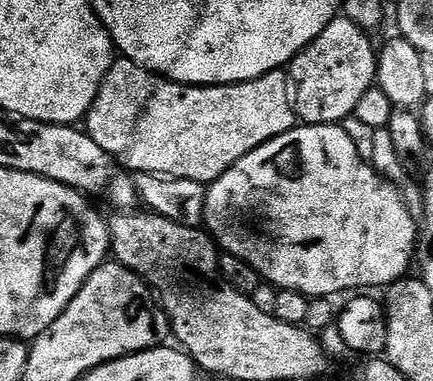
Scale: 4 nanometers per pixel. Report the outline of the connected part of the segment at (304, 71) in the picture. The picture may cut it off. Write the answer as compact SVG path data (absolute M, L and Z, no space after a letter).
M338 16L332 19L325 27L325 31L321 31L321 35L317 35L317 39L313 39L313 43L309 43L300 51L294 59L291 60L289 66L289 85L293 90L293 108L295 116L302 124L305 125L334 125L336 123L346 122L346 117L350 118L355 112L357 103L361 101L361 95L365 95L365 91L369 91L376 84L377 81L377 49L376 46L371 46L371 41L366 32L356 26L349 18L345 16Z

